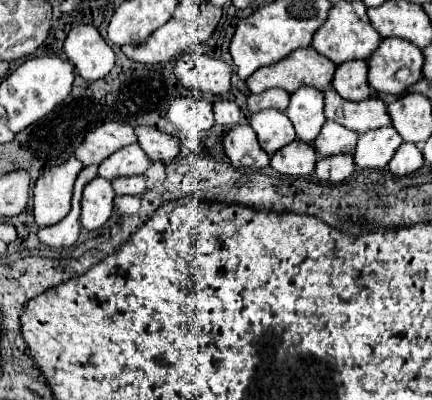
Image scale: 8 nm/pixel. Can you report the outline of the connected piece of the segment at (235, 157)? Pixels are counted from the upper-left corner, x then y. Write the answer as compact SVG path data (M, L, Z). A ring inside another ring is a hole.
M236 125L228 131L228 135L222 141L226 157L232 161L234 167L252 167L252 169L264 169L270 165L268 153L262 151L256 133L250 125Z

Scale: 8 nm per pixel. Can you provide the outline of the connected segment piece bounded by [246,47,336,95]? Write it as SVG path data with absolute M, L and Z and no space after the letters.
M296 49L288 61L280 65L268 65L268 69L258 69L246 83L248 89L256 95L280 87L288 93L294 93L302 85L326 91L332 85L336 65L320 55L316 49Z

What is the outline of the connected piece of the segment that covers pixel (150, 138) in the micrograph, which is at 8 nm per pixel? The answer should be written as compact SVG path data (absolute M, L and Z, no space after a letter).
M142 125L136 127L134 133L138 137L138 145L148 155L150 161L170 163L180 153L180 141L172 135L166 135L152 127L142 127Z

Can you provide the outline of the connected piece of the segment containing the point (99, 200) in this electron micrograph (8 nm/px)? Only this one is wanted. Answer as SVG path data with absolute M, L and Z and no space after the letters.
M102 177L92 179L84 187L80 225L88 231L96 231L110 219L112 211L114 211L114 193L110 181L104 181Z

